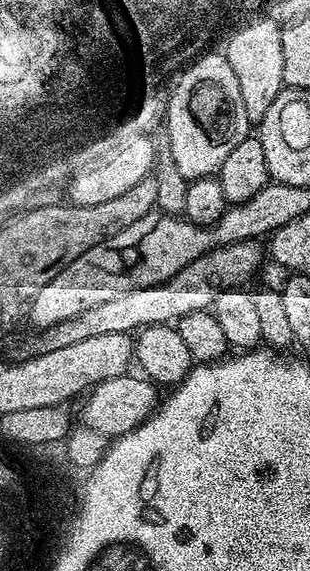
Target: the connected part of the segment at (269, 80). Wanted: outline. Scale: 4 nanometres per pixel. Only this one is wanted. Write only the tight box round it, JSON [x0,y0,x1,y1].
[225,17,284,123]

